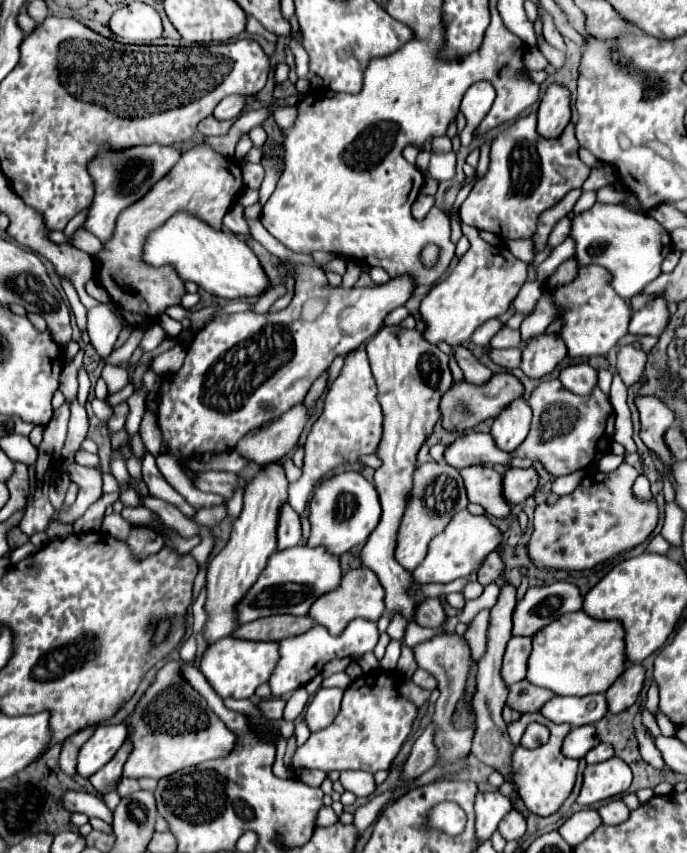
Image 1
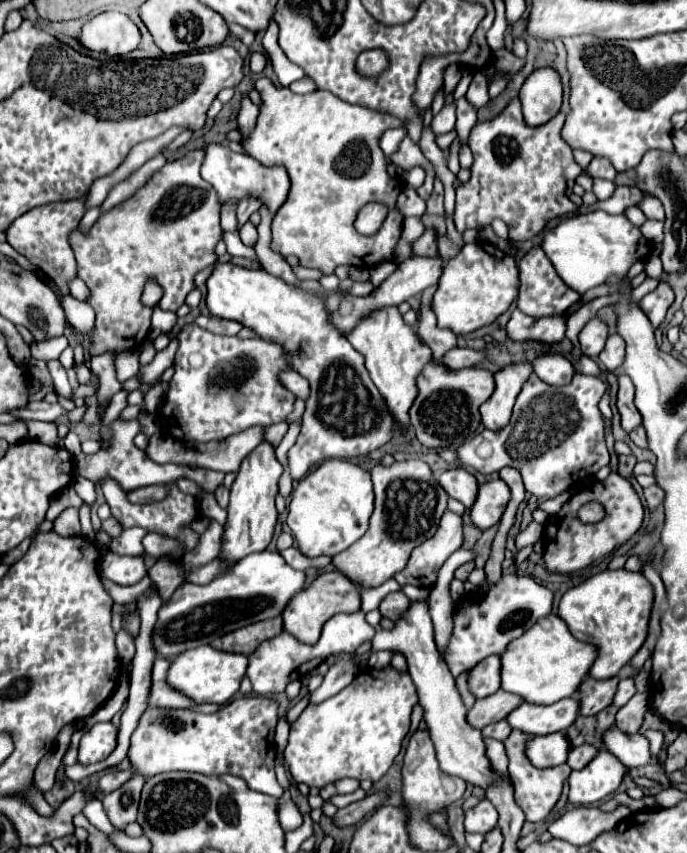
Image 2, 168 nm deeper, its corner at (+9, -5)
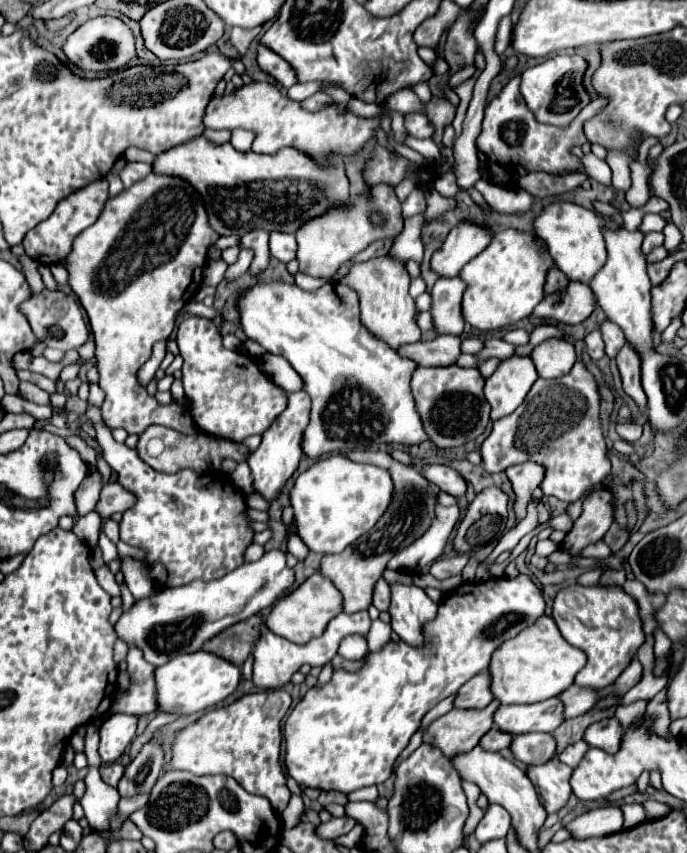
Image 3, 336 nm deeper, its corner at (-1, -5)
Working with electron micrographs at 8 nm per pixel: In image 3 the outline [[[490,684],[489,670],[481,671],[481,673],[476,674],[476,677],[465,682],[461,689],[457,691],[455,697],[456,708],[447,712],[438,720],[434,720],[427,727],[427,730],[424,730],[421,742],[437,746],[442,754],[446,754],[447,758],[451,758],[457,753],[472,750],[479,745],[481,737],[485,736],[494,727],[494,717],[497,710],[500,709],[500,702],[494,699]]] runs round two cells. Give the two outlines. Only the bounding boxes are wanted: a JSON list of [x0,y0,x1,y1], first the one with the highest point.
[[455,670,494,709],[422,699,500,758]]

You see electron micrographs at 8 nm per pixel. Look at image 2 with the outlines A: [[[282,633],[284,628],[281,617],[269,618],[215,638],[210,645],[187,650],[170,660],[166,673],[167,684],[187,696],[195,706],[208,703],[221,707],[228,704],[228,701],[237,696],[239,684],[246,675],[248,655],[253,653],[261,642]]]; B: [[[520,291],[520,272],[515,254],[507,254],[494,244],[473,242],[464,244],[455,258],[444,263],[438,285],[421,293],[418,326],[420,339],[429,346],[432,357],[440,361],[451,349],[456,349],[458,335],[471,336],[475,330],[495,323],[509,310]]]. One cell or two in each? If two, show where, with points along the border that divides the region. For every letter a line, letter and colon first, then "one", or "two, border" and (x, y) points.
A: two, border (209, 645), (219, 650), (247, 655)
B: two, border (437, 285), (431, 299), (431, 308), (436, 324), (439, 327), (451, 329), (457, 335)

